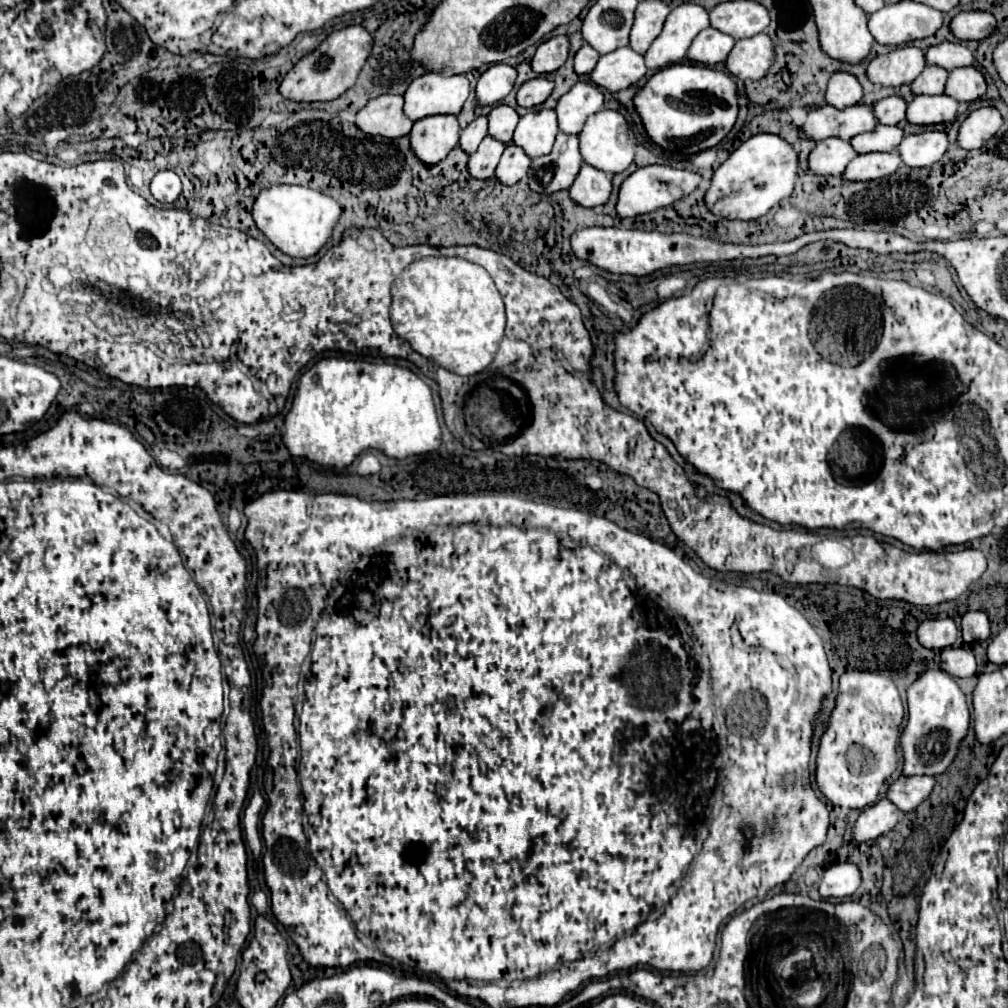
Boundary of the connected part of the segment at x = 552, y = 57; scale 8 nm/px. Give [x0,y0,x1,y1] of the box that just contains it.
[530,36,570,76]

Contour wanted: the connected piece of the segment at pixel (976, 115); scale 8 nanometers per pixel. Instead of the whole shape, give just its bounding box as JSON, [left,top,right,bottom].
[958,108,1002,150]

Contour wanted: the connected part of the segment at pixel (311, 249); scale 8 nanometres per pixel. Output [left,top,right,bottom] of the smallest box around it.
[254,186,342,258]

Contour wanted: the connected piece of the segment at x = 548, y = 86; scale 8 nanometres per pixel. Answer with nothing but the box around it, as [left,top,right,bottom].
[516,76,554,108]

